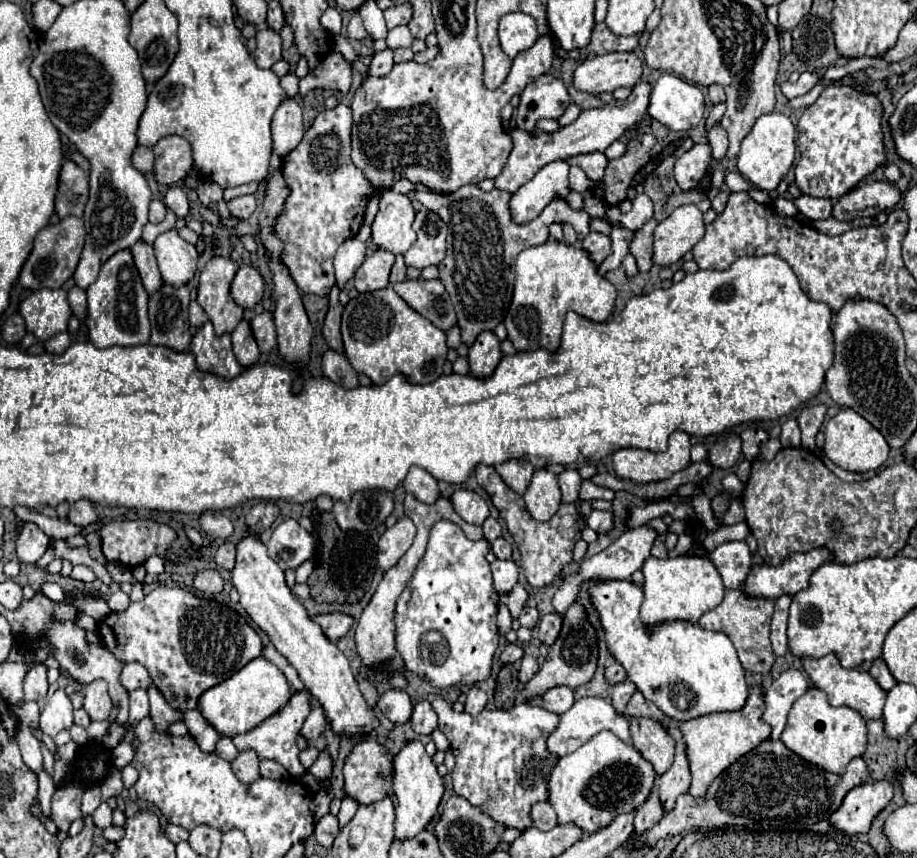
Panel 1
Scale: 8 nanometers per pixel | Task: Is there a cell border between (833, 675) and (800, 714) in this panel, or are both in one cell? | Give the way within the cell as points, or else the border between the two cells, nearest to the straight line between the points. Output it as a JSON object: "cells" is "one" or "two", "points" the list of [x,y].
{"cells":"two","points":[[812,685],[826,692],[828,702],[832,706],[848,706],[848,708],[859,712],[862,718],[865,718],[867,721]]}

